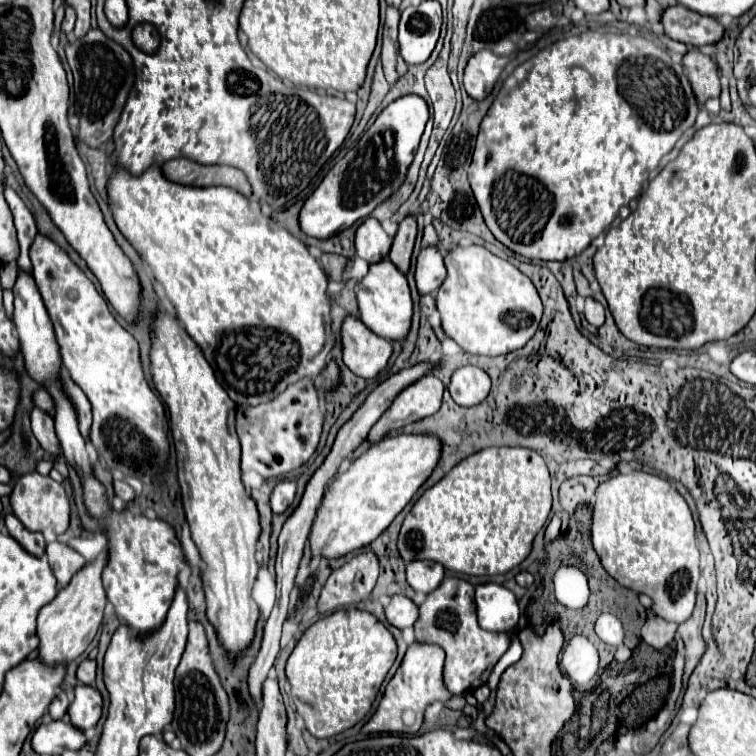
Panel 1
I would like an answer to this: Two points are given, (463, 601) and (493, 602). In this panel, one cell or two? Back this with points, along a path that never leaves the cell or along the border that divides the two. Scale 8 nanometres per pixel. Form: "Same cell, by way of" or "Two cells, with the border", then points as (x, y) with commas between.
Two cells, with the border (475, 602), (479, 626), (489, 632), (507, 634), (510, 640), (508, 650), (503, 654), (502, 659), (497, 662), (487, 682)

